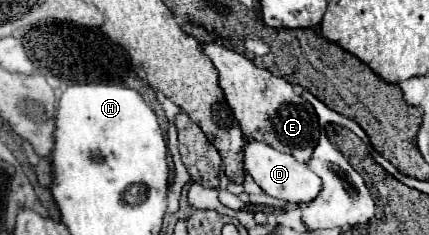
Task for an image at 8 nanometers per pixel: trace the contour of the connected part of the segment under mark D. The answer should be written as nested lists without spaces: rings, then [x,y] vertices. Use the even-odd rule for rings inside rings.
[[[249,140],[249,144],[245,146],[245,170],[263,188],[263,192],[267,192],[273,198],[291,202],[291,204],[311,202],[311,200],[315,200],[315,196],[319,196],[319,192],[323,188],[321,178],[315,172],[311,172],[307,164],[297,162],[291,154],[279,152],[257,140]]]

